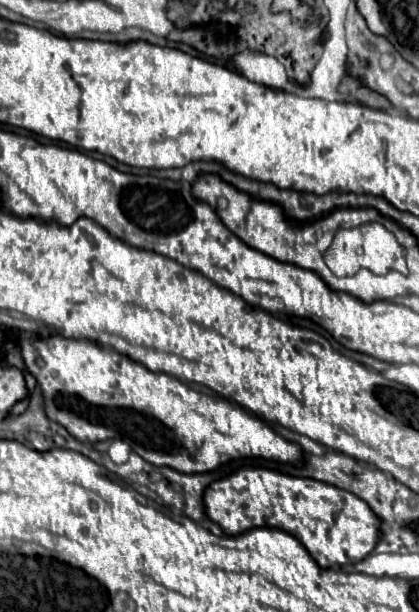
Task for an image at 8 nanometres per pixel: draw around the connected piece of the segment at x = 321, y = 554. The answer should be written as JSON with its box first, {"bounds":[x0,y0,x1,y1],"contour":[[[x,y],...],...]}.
{"bounds":[202,465,378,569],"contour":[[[244,465],[234,473],[212,481],[210,487],[206,487],[206,495],[202,497],[202,501],[206,503],[208,519],[218,523],[226,535],[240,535],[252,527],[282,529],[294,535],[308,549],[314,561],[324,569],[336,565],[354,565],[370,555],[378,543],[378,517],[362,499],[358,499],[350,491],[342,491],[330,483],[318,483],[310,477],[292,477],[274,469]]]}

